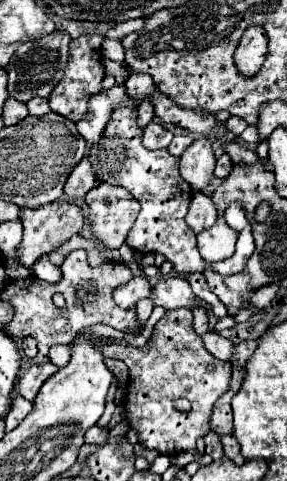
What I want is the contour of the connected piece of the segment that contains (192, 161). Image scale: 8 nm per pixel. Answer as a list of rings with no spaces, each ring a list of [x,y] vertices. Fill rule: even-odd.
[[[206,136],[196,138],[180,158],[180,174],[194,188],[202,190],[214,178],[216,158],[212,152],[212,142]]]

